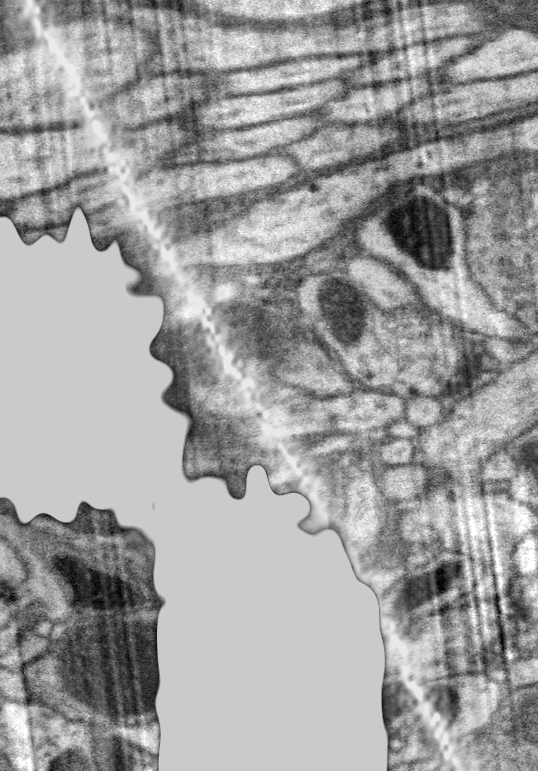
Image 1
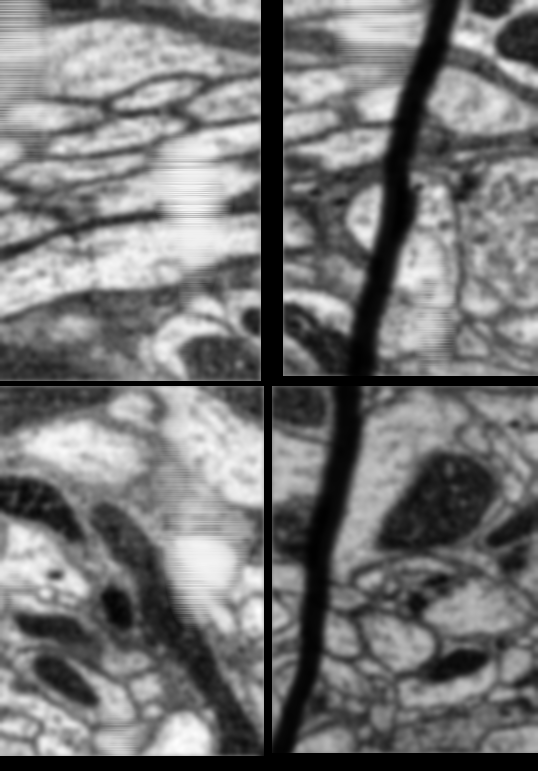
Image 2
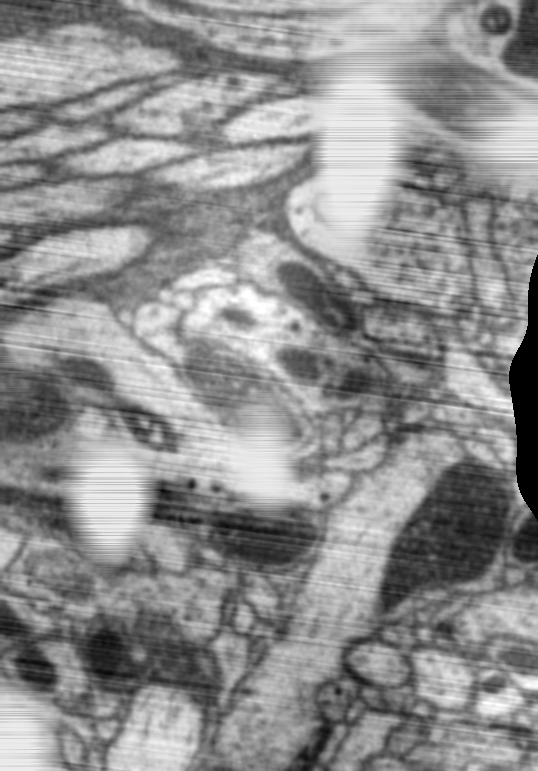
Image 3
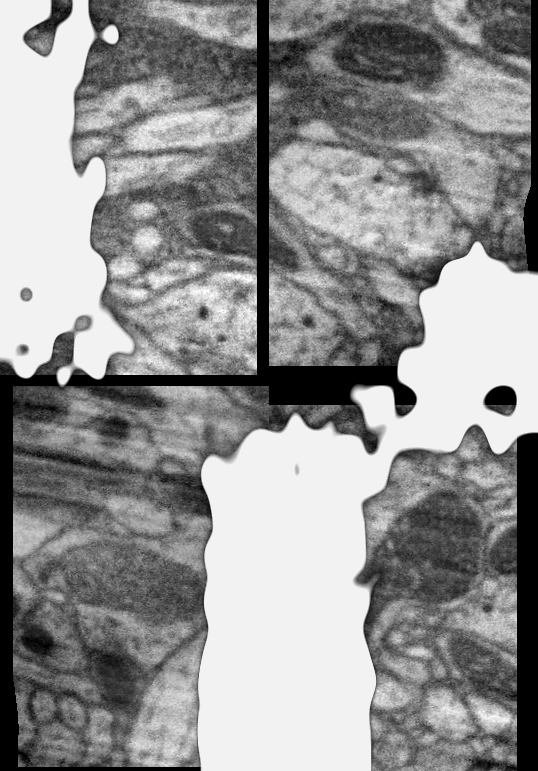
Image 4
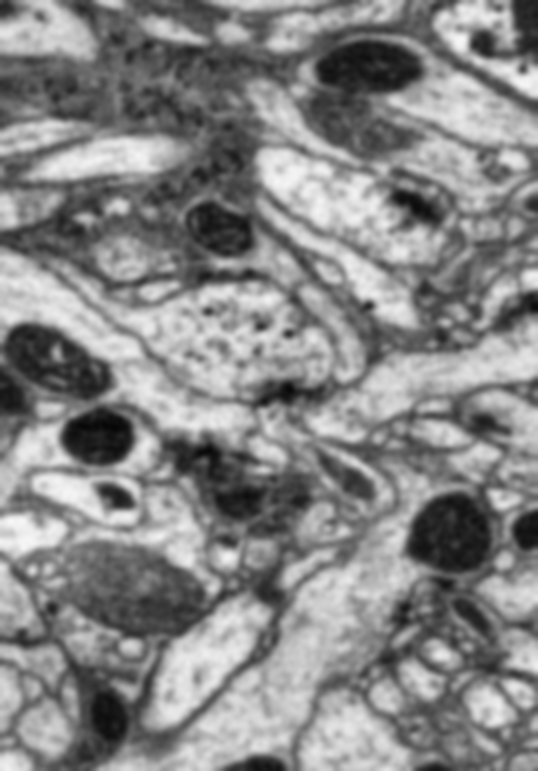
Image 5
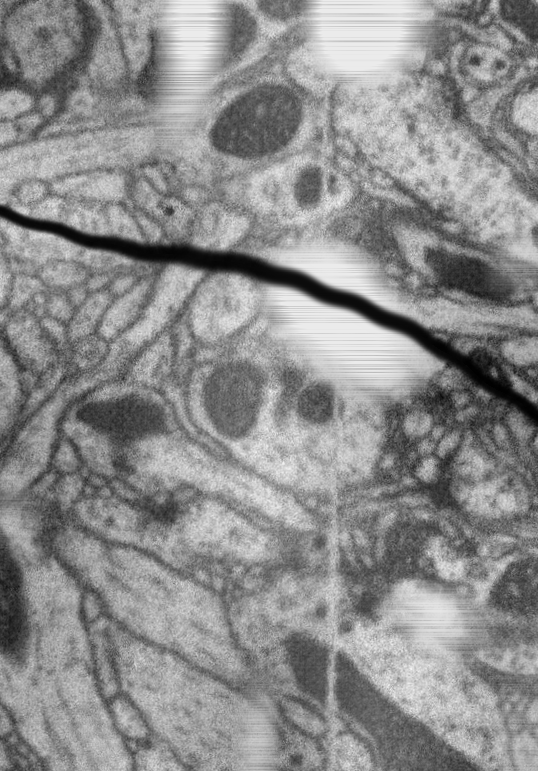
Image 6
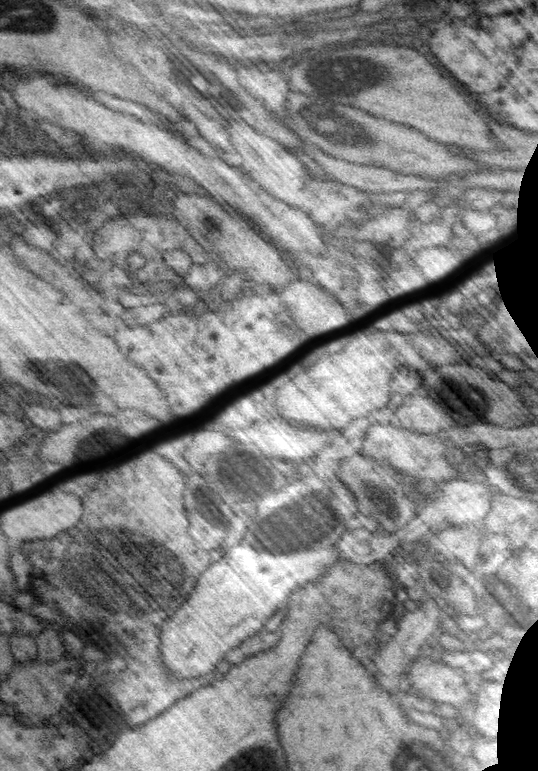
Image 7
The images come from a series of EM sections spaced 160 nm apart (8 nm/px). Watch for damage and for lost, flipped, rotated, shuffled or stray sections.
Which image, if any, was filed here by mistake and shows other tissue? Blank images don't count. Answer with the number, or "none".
6

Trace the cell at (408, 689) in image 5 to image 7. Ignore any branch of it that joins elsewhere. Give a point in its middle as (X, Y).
(442, 684)

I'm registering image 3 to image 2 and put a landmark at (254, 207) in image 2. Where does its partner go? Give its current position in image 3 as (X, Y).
(240, 207)

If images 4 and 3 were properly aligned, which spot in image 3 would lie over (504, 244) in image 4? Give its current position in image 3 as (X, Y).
(511, 264)

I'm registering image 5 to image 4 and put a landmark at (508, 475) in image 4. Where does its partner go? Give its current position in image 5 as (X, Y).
(529, 456)

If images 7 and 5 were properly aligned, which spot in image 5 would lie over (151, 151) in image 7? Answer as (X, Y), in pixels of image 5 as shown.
(147, 144)

